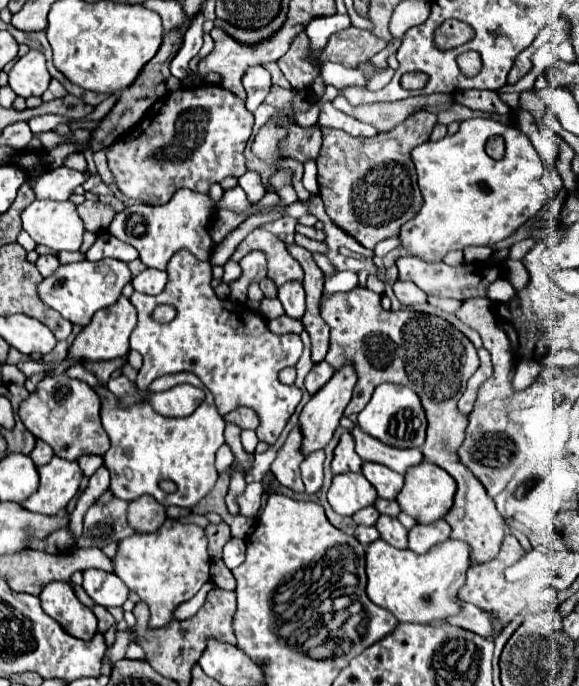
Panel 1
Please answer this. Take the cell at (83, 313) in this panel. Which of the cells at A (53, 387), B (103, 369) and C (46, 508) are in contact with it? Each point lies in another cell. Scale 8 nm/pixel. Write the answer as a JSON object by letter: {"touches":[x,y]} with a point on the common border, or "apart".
{"A":"apart","B":"apart","C":"apart"}

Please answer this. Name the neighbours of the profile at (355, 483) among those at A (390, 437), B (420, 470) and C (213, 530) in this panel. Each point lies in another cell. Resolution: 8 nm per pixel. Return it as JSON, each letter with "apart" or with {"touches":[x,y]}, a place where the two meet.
{"A":"apart","B":"apart","C":"apart"}

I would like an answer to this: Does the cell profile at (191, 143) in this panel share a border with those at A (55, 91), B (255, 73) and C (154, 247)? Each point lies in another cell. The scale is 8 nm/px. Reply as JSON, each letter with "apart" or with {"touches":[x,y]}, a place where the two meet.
{"A":"apart","B":{"touches":[246,107]},"C":{"touches":[174,193]}}

